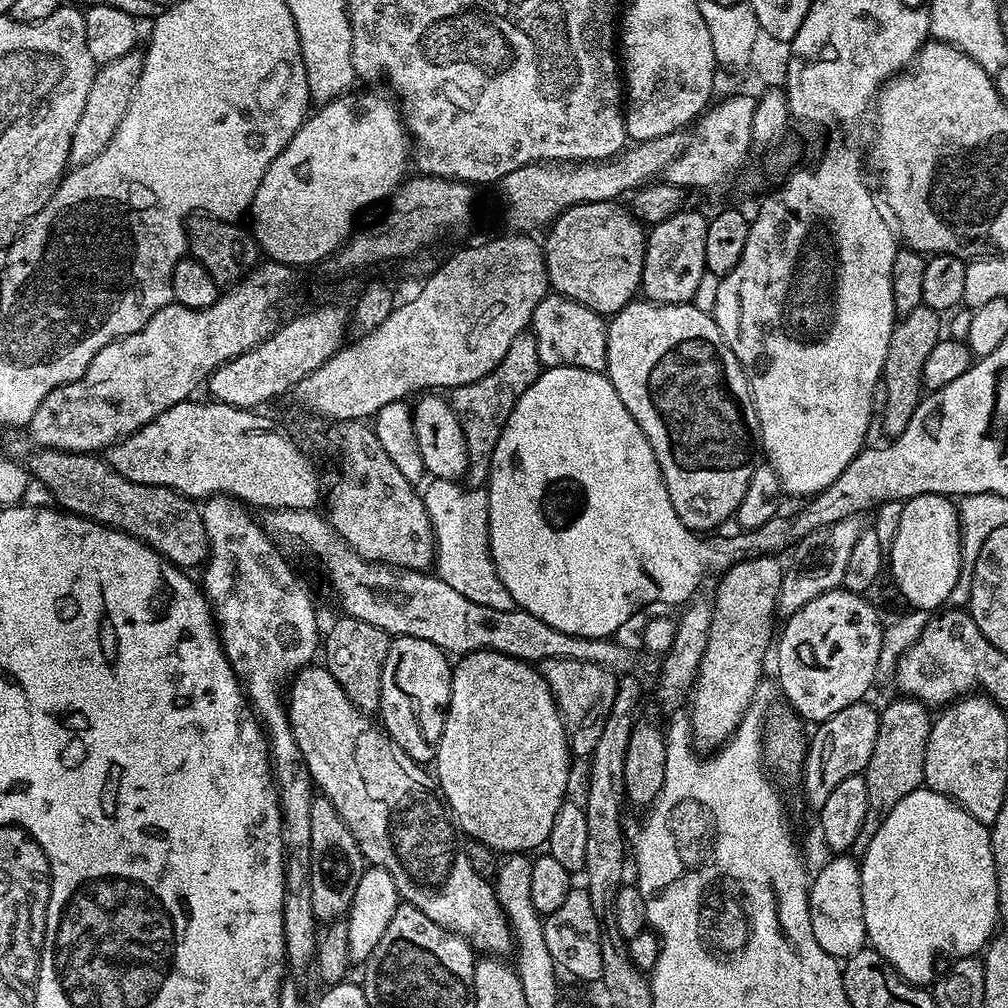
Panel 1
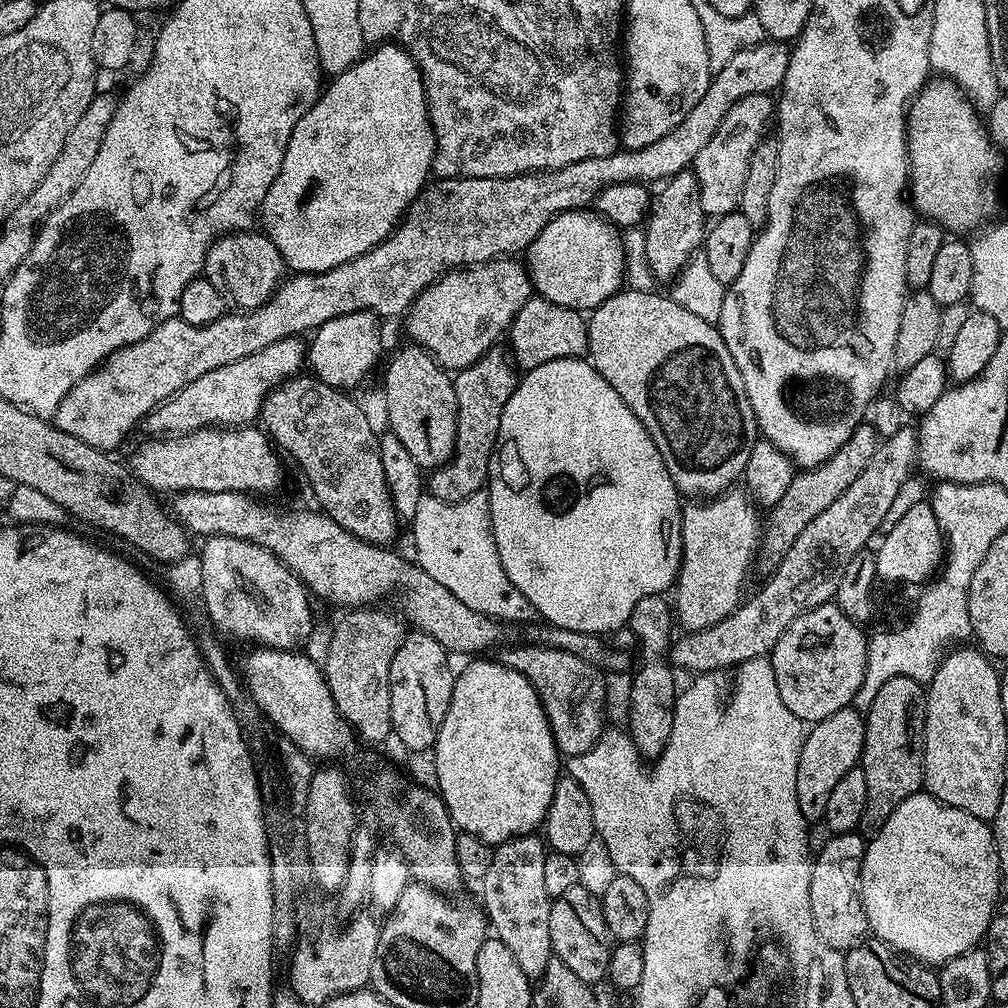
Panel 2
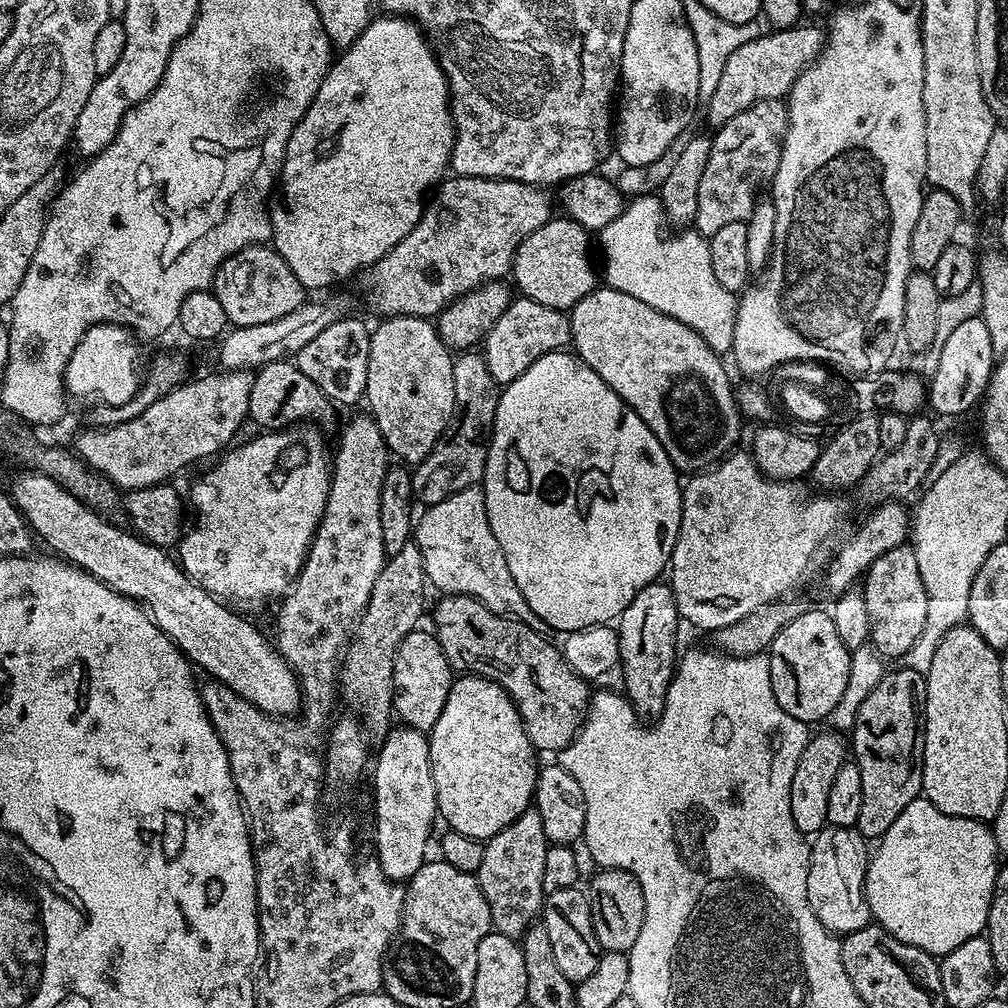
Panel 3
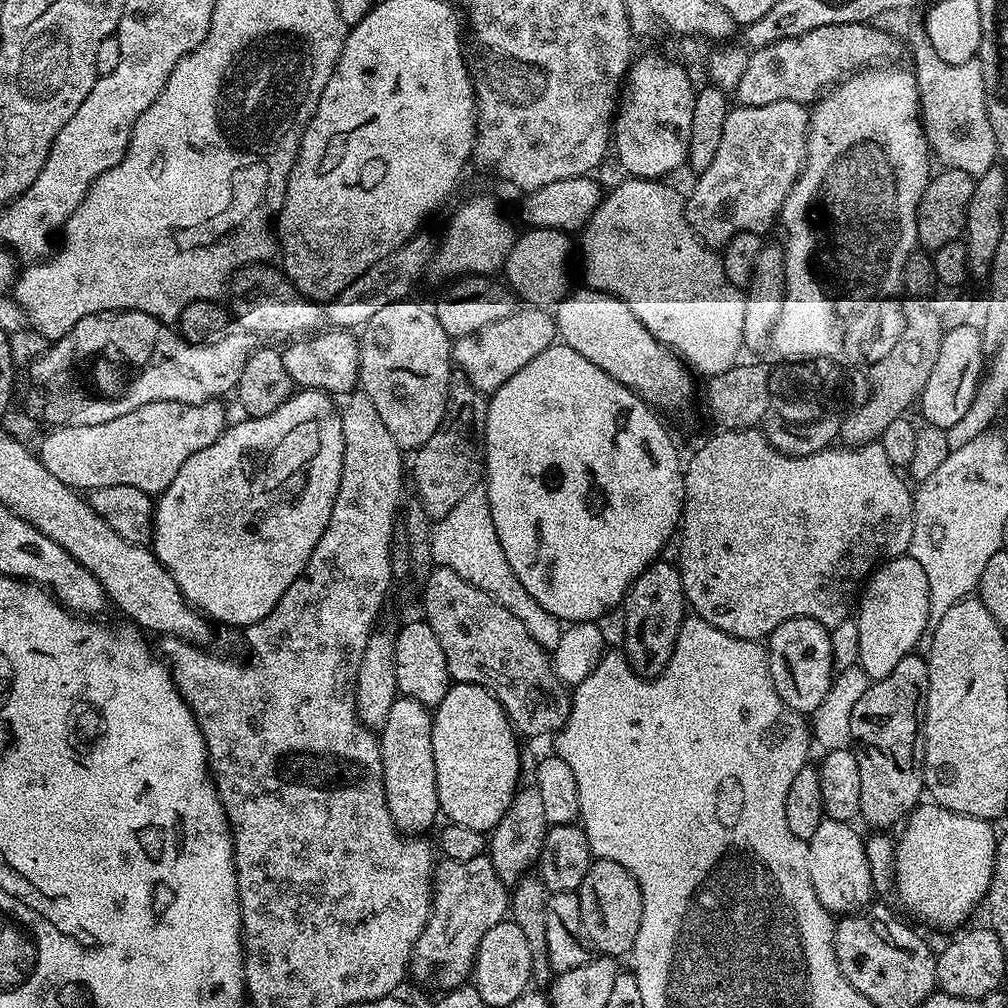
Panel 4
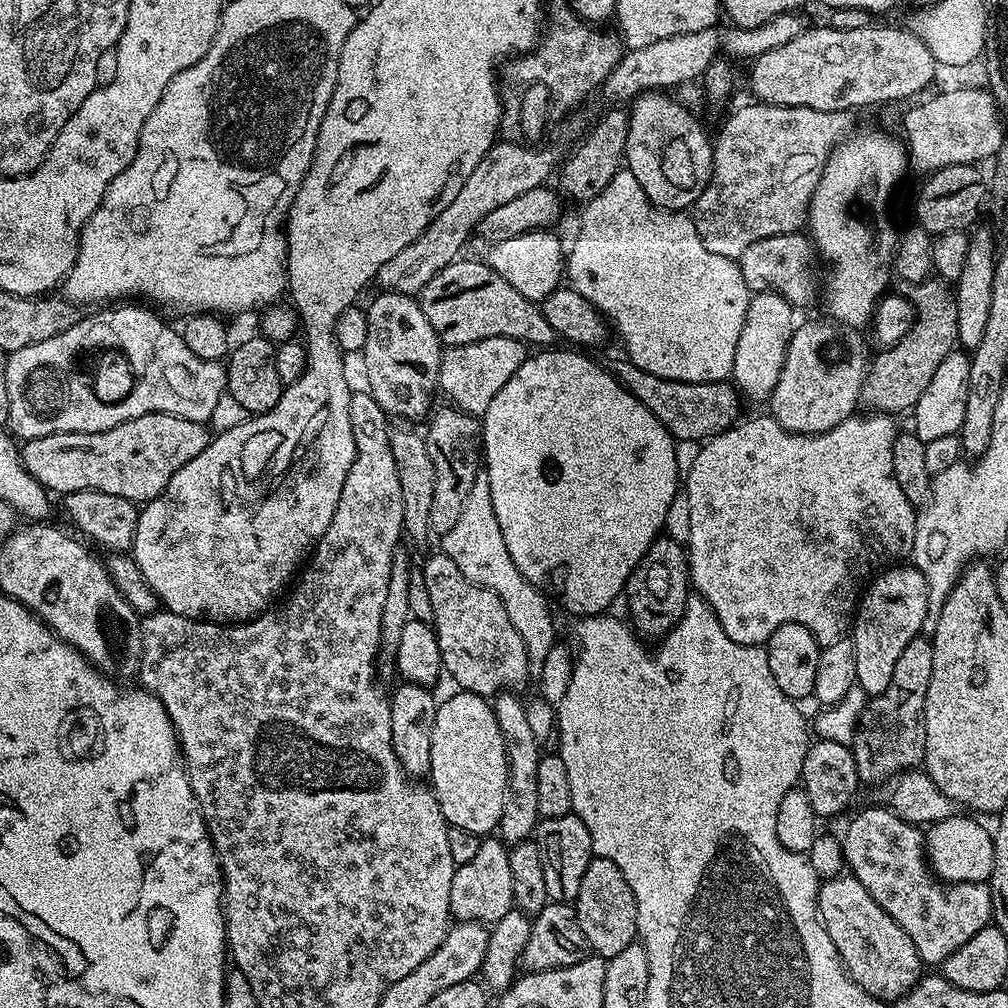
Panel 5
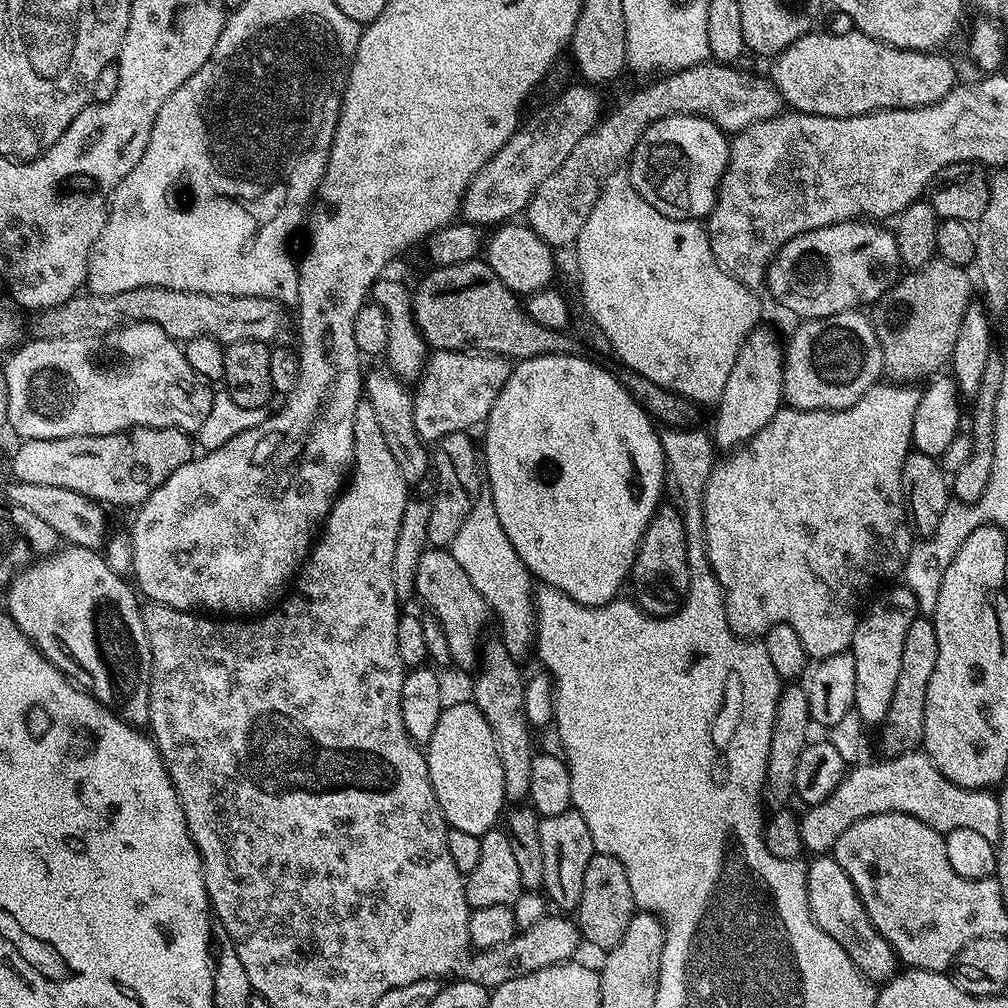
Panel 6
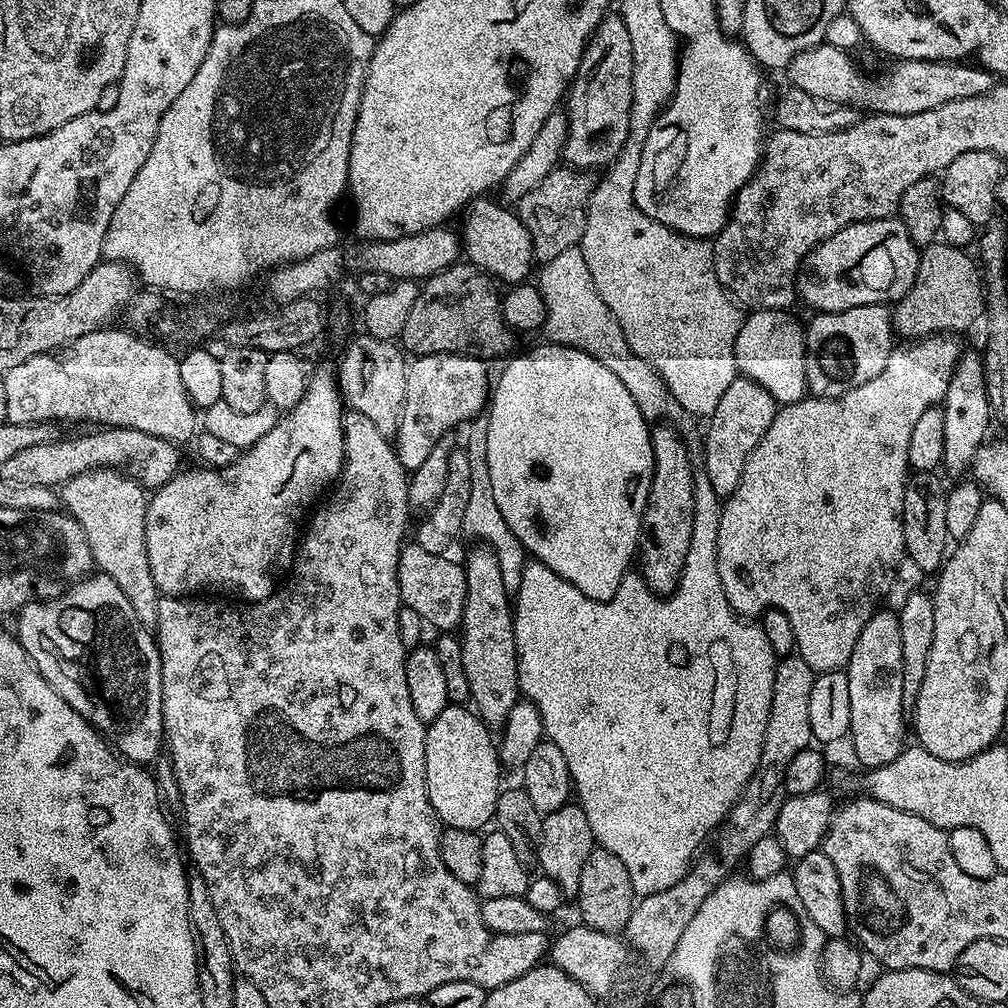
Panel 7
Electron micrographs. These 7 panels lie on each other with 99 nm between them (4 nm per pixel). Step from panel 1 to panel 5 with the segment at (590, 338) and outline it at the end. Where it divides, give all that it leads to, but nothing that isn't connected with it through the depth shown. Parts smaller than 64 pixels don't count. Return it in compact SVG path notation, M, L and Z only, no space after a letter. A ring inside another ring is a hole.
M482 338L482 342L469 344L453 344L445 347L440 354L439 391L449 396L451 403L462 411L477 418L483 417L484 412L494 402L494 394L514 378L518 366L527 360L529 349L521 340L514 338Z

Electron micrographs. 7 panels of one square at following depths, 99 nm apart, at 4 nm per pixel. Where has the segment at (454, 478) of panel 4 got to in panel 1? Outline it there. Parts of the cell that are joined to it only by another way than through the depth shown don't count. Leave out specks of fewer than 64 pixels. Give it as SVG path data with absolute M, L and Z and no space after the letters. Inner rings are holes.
M531 331L519 332L510 342L510 350L506 350L506 358L486 374L486 378L478 378L478 382L458 386L451 389L450 403L458 422L462 426L462 434L466 438L468 451L468 468L463 479L469 488L482 488L488 483L494 446L522 394L530 390L530 386L540 377L542 365L538 358L538 346L534 342Z

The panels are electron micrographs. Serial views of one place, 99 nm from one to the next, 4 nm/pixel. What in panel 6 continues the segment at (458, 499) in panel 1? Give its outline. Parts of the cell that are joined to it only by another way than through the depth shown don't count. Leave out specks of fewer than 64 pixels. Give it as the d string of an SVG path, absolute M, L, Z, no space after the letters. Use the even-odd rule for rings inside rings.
M481 487L478 498L474 502L474 510L466 514L466 522L462 522L462 530L454 538L450 546L454 562L466 570L474 590L482 594L488 603L491 615L500 623L499 639L503 640L510 658L524 662L534 652L536 639L536 602L534 599L534 577L518 558L518 550L510 546L510 538L506 538L506 530L502 530L502 522L498 522L498 510L494 510L494 498L491 488Z

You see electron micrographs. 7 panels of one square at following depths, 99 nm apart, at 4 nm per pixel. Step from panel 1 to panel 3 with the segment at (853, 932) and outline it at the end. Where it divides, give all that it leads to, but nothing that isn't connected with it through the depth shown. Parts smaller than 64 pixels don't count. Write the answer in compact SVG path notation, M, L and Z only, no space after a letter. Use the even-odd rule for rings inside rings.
M828 824L815 833L810 847L812 854L810 870L807 872L807 900L815 916L829 932L838 936L845 936L866 927L872 920L864 894L865 872L870 859L870 848L866 839L855 827L834 827Z

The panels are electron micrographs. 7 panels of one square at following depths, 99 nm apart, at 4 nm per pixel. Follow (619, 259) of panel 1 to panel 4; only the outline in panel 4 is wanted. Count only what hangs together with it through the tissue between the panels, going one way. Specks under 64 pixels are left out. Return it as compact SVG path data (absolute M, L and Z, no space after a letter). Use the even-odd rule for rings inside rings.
M528 228L525 233L513 239L508 261L504 263L502 272L508 275L507 287L529 305L555 306L570 292L568 259L572 256L572 244L568 241L571 240L569 233L549 228Z

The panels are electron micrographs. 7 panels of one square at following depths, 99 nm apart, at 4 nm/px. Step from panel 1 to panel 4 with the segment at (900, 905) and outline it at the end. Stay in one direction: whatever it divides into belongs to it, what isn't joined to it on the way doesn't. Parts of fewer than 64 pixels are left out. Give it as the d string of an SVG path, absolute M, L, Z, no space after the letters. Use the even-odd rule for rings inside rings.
M935 802L913 808L899 829L900 840L898 836L894 844L894 892L900 895L901 902L932 928L959 929L975 910L976 903L979 900L981 903L988 894L998 839L998 832L992 828L995 827L987 820L951 812Z

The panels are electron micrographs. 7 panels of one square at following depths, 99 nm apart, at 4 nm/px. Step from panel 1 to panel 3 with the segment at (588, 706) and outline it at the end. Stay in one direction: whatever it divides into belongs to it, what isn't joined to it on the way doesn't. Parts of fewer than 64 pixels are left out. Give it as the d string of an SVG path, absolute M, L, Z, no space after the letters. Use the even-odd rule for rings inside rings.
M444 594L439 599L436 609L432 612L432 620L436 623L434 635L452 669L460 670L460 667L464 667L465 673L485 676L487 680L494 680L503 686L508 691L509 698L516 703L526 734L537 753L559 754L563 748L570 746L570 742L579 734L584 719L588 716L590 684L567 664L561 649L556 644L552 645L545 633L535 632L521 620L500 616L474 598Z

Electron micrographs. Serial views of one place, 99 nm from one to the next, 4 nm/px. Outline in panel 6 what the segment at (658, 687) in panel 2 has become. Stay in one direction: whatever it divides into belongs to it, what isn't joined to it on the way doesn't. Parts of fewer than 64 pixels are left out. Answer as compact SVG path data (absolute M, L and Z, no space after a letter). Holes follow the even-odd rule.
M661 503L646 526L646 534L642 534L640 539L638 554L630 577L630 588L632 584L633 590L636 591L635 603L639 604L643 612L647 612L649 616L673 616L688 595L688 531L684 528L679 507L669 504Z

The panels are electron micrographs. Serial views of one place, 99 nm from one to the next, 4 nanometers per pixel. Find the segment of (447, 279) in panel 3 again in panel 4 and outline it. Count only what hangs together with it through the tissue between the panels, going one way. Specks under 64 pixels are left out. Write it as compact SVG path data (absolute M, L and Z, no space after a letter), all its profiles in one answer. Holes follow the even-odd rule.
M472 196L453 216L448 237L439 241L434 268L447 278L492 276L508 261L513 239L512 224L500 213L499 206L488 196Z

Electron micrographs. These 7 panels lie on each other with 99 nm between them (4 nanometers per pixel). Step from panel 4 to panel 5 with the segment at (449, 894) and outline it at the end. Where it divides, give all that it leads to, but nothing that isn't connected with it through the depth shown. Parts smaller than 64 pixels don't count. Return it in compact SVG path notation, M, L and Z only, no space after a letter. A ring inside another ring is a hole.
M484 838L473 860L457 867L450 882L450 910L457 921L474 920L491 926L497 924L507 912L513 911L514 878L510 874L508 850L509 845L503 840Z

